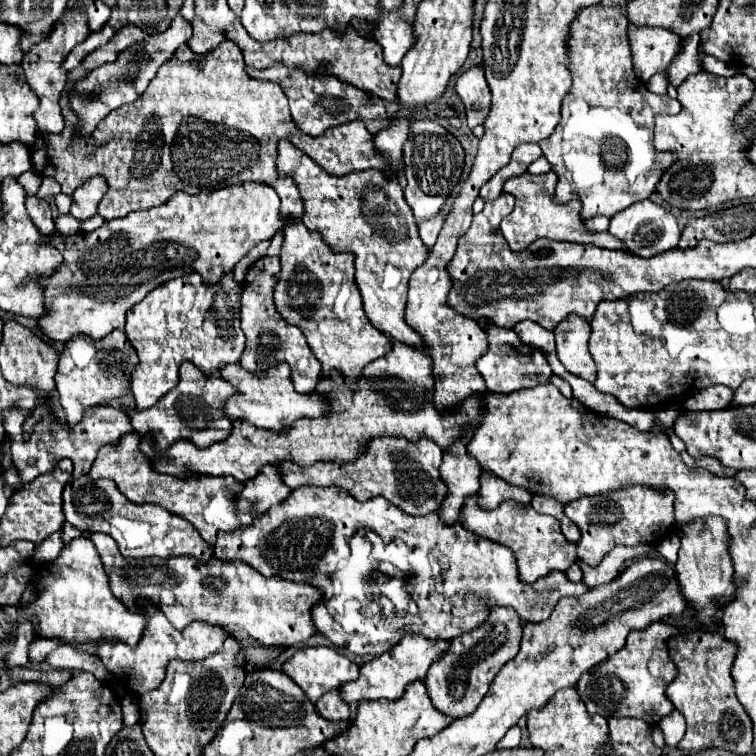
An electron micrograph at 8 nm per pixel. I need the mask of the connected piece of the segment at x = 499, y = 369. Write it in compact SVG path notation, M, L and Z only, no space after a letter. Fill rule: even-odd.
M491 325L487 329L487 339L489 339L489 351L477 361L477 369L483 375L489 391L509 395L517 389L537 387L541 383L549 383L553 373L545 361L545 355L539 353L537 349L525 345L511 329L501 329L501 327ZM537 363L539 363L539 367L537 367Z

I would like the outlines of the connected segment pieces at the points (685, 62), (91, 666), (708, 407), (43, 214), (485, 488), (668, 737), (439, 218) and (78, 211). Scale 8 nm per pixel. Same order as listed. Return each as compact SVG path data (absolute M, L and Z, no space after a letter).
M689 35L685 39L681 39L681 43L685 43L685 51L681 51L681 55L677 55L677 59L673 59L673 63L669 65L669 83L671 79L677 79L677 83L673 85L681 85L691 73L699 71L697 65L697 45L699 45L699 35Z
M59 645L51 655L46 658L46 663L54 669L69 669L69 671L91 671L97 681L107 681L107 671L101 659L89 657L87 653L79 653L69 645Z
M713 385L701 391L695 391L687 401L685 409L687 411L713 411L713 409L725 409L733 397L733 391L723 387L723 385Z
M31 195L31 197L27 197L25 207L27 207L27 213L29 213L33 225L37 225L37 229L41 231L41 235L53 235L55 233L51 207L49 207L47 201L37 199L35 195Z
M485 471L481 475L479 505L489 511L489 509L499 507L499 503L501 501L507 501L507 499L513 499L517 503L529 503L531 501L531 495L523 487L513 487L513 485L505 483L503 479L499 479L497 475Z
M676 709L659 723L659 727L661 727L665 743L669 747L676 747L686 732L685 719Z
M435 215L433 219L427 219L419 225L419 235L421 235L421 241L425 243L425 247L433 247L433 243L437 241L437 235L441 231L443 221L445 221L445 215Z
M91 177L87 179L75 193L73 193L73 205L71 205L71 213L75 219L85 221L91 219L93 215L97 215L97 207L99 201L103 199L103 195L107 193L107 183L101 177Z

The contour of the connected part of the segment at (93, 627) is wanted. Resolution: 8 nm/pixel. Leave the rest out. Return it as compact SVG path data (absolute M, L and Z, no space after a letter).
M77 537L63 547L61 555L51 563L37 565L39 581L35 583L35 601L21 609L21 623L33 615L37 619L37 635L47 639L63 639L67 643L89 643L101 639L117 639L135 647L145 631L145 617L131 613L109 589L101 557L95 545Z

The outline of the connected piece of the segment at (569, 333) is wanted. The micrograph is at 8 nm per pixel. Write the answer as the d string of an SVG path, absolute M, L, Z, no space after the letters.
M569 315L555 327L553 333L557 341L557 357L565 365L565 369L593 383L597 379L597 371L587 349L587 341L591 335L589 321L579 315Z

